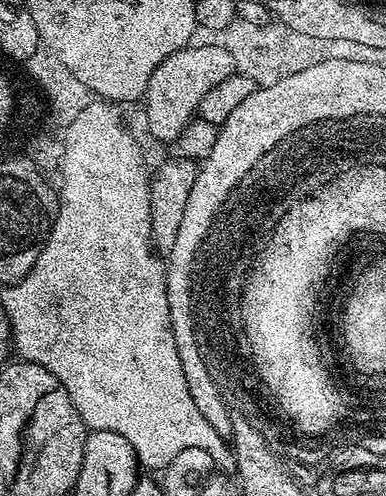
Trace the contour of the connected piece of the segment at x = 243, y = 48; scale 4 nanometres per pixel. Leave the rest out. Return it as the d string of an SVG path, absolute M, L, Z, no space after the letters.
M235 20L225 28L204 28L199 25L192 32L189 46L192 48L204 48L205 46L224 48L224 52L228 52L228 56L232 56L235 71L254 78L258 88L269 86L272 82L284 80L284 76L292 76L298 72L298 58L294 58L294 46L298 46L298 32L296 32L296 28L288 28L283 22L277 20L272 20L268 24L247 24Z

